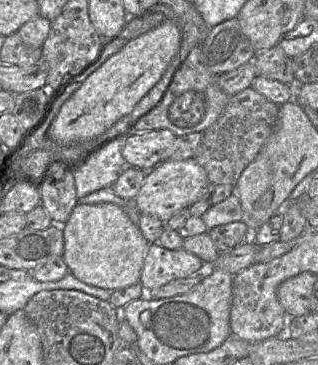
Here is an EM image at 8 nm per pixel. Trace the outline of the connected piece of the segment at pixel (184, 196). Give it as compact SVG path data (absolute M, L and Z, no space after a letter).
M195 158L179 161L167 159L147 171L144 183L134 200L141 213L150 214L166 223L177 211L189 208L200 199L209 185L206 171Z

